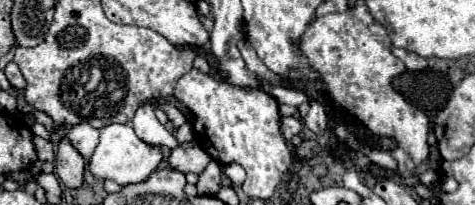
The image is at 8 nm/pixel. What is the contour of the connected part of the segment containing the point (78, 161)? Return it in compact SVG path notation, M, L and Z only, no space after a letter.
M60 139L58 151L56 151L56 175L66 187L80 187L82 185L82 173L84 173L84 157L72 147L68 139Z

